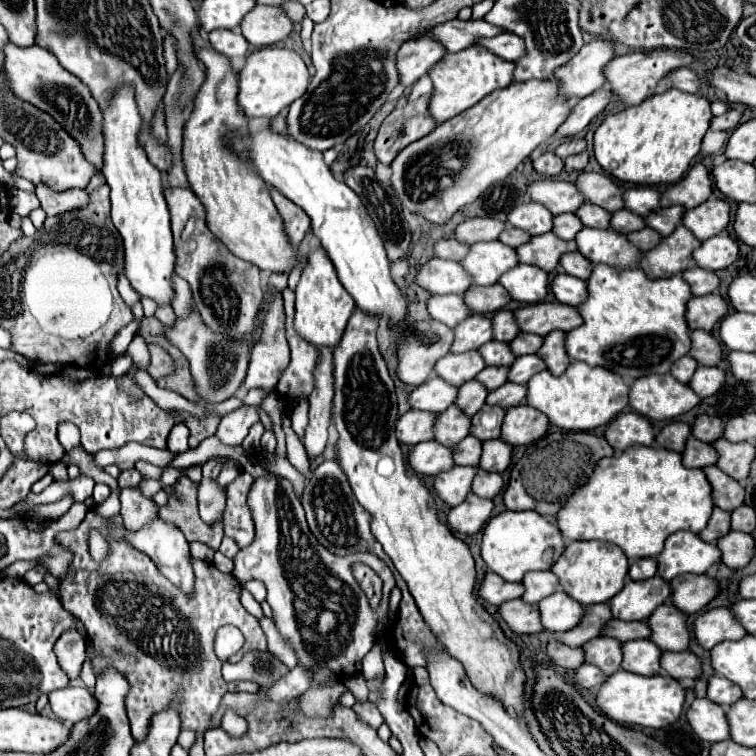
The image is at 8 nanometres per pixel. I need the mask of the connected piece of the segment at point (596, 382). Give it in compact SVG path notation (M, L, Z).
M571 361L565 373L559 377L549 371L541 371L527 383L527 405L547 415L549 423L565 431L589 431L607 425L629 405L629 387L625 381L607 369L589 367L581 361Z

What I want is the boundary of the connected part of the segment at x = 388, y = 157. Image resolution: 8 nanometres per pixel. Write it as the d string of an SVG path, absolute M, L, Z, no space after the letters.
M431 93L421 95L415 101L407 101L403 107L395 107L393 113L381 123L375 139L375 155L381 163L389 165L403 147L435 129L437 121L429 117L429 97Z

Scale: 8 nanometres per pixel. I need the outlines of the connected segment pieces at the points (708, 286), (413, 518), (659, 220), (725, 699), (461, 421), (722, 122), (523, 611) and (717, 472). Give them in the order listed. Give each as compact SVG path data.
M689 267L681 277L689 283L693 295L707 295L719 287L719 277L713 271L705 271L701 267Z
M355 309L339 345L333 349L333 421L339 431L339 463L349 477L357 501L373 515L371 531L405 579L423 621L445 651L461 661L473 685L481 693L497 697L509 713L521 719L527 675L519 663L519 647L503 635L497 621L477 601L475 563L469 547L453 537L447 525L439 523L431 491L417 475L409 475L395 437L397 397L393 379L377 349L377 321L379 317Z
M673 205L673 207L667 207L667 209L657 209L657 211L653 211L645 217L645 223L647 223L647 227L655 229L657 233L661 233L665 237L665 235L673 233L673 229L681 223L683 213L685 213L685 207L681 207L681 205Z
M713 675L709 677L709 685L707 685L707 699L711 699L713 703L727 707L735 701L739 701L743 697L741 689L737 689L737 685L733 685L729 679Z
M451 405L449 409L437 415L437 425L433 427L435 441L439 441L445 447L455 447L461 439L469 435L469 425L471 419L465 417L455 405Z
M729 109L721 117L711 119L711 129L713 131L731 131L739 125L739 119L741 119L741 113L737 109Z
M511 599L511 601L505 601L503 605L499 605L499 615L513 633L529 635L529 633L543 631L537 607L523 603L521 599Z
M713 465L705 467L703 473L713 489L713 503L719 509L731 511L731 509L737 509L739 505L743 505L743 497L745 497L743 485L739 485L737 481L733 481L729 475L725 475L721 469L717 469Z

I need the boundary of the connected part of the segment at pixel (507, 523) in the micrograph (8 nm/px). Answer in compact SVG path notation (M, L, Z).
M503 511L491 517L483 529L481 539L481 557L489 571L497 573L505 581L521 581L529 571L545 571L561 557L565 549L565 541L545 517L533 511Z

